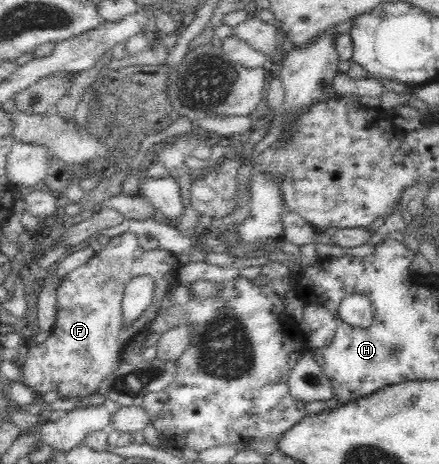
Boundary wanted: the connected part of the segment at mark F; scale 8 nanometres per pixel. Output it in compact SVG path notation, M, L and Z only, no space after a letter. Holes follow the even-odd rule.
M125 232L114 237L108 238L107 244L101 252L95 253L89 258L87 264L79 266L73 270L67 278L61 281L57 289L57 312L56 321L52 331L41 342L36 345L27 340L22 351L21 383L26 387L37 391L39 394L54 390L63 399L84 399L87 394L99 388L101 380L107 378L111 372L119 368L121 352L125 344L149 322L155 318L155 310L162 306L164 297L169 296L169 286L177 280L181 261L175 258L174 254L168 250L145 250L139 245L137 235L133 232ZM137 276L149 276L153 279L153 294L149 306L135 318L131 324L122 322L122 298L124 290L131 280Z

